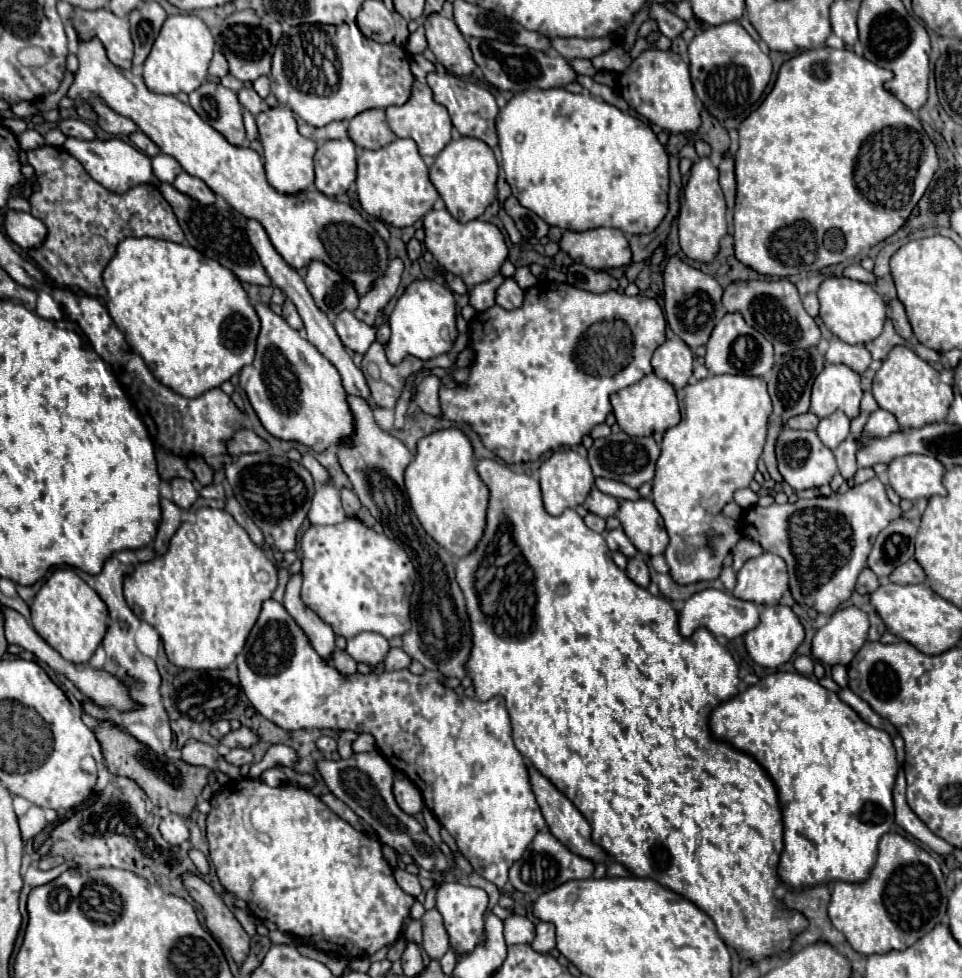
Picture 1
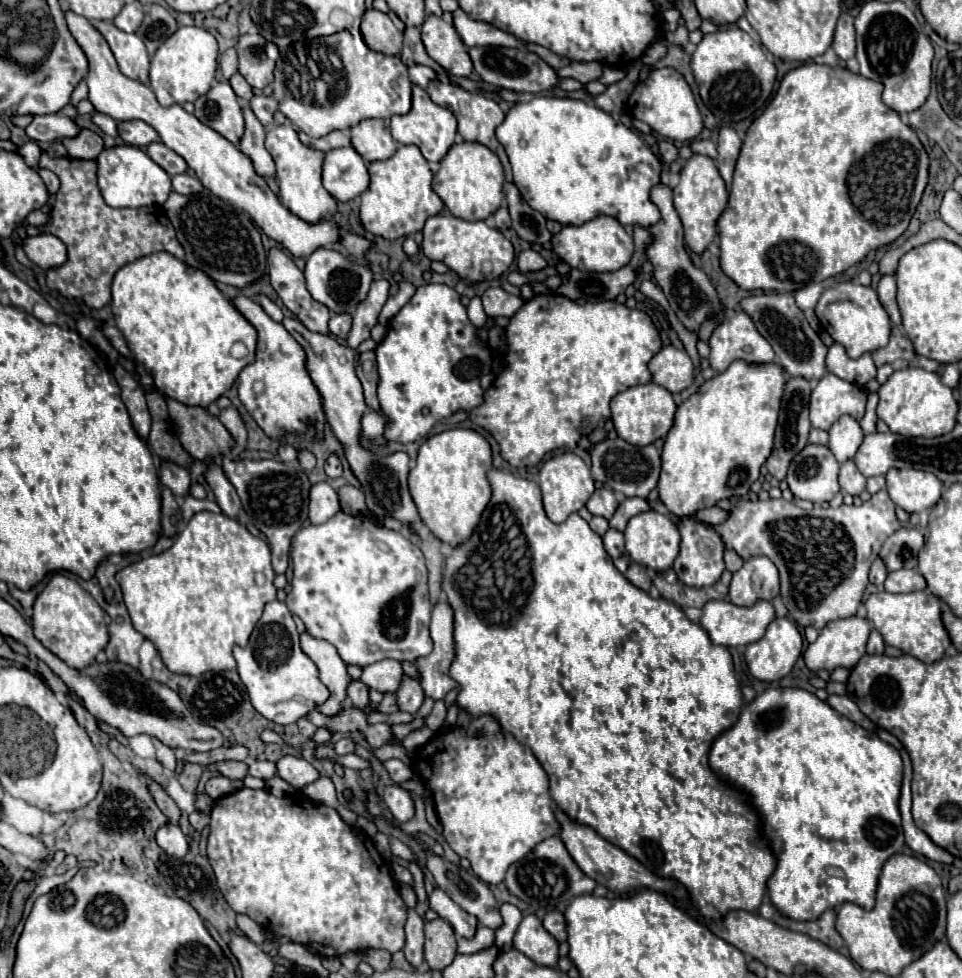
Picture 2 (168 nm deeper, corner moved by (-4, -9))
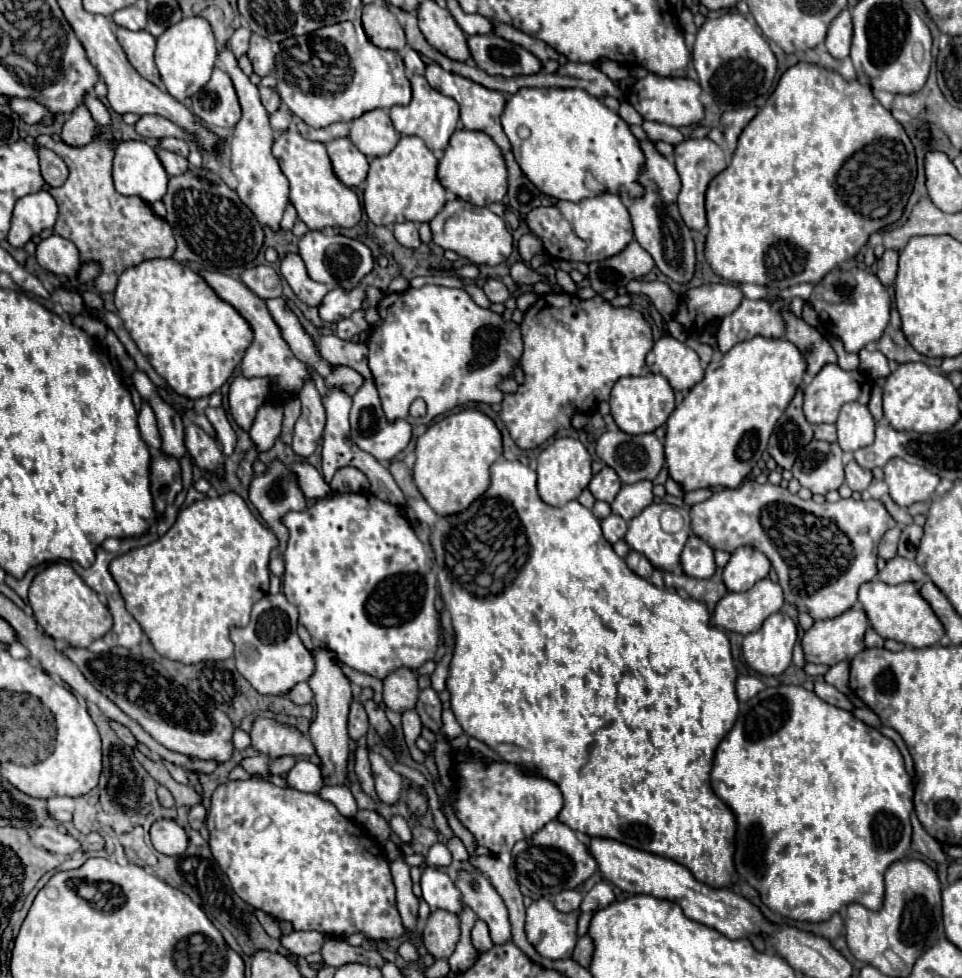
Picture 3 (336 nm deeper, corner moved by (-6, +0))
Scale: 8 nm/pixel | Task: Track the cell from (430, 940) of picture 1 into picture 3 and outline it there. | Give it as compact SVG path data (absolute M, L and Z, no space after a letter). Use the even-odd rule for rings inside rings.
M436 909L430 913L422 939L428 953L434 959L448 959L458 943L460 937L460 919L454 913L444 909Z

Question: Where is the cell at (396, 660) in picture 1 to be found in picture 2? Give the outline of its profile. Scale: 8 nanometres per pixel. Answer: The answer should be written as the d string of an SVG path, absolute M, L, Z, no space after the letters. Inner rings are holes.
M404 676L396 696L398 696L400 710L410 712L410 714L416 714L424 702L424 690L422 690L420 682L414 678L408 678L408 676Z

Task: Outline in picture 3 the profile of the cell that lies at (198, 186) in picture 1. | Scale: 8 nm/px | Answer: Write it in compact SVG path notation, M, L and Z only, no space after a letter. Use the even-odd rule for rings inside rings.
M156 149L158 151L158 157L166 169L166 173L172 177L172 175L182 175L186 173L188 169L188 159L172 153L172 151L164 151L164 149Z

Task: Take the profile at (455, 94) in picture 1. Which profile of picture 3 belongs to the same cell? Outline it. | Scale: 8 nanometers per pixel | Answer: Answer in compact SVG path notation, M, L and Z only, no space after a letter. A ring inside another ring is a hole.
M430 63L426 67L426 79L428 79L430 87L434 87L440 93L450 95L450 97L456 99L456 103L460 105L460 121L462 121L465 129L482 131L482 133L490 135L494 139L494 143L502 149L502 153L506 153L506 151L512 149L510 141L504 135L502 125L500 125L500 115L502 115L502 109L506 105L506 99L504 99L504 95L500 91L490 91L490 89L482 87L478 83L472 83L472 81L468 81L468 79L464 79L464 77L460 77L458 74L444 71L438 63Z

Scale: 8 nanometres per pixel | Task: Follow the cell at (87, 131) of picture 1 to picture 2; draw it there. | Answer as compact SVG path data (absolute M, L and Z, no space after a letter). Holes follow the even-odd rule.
M46 114L46 116L34 116L24 132L34 142L54 142L76 136L78 126L64 114Z

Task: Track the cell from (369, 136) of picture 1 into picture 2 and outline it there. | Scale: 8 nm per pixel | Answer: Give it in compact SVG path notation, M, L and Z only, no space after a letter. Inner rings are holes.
M362 120L350 132L352 132L354 150L366 162L388 160L400 146L390 134L388 120Z

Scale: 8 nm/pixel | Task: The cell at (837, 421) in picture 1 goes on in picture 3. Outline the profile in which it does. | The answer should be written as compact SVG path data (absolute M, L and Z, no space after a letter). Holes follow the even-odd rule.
M846 403L840 409L836 429L838 429L838 445L844 451L858 451L874 441L874 419L866 405Z

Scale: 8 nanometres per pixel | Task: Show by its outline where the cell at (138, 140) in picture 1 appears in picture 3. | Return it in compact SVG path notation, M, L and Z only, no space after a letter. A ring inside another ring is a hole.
M164 137L164 139L160 139L158 147L166 149L166 151L172 151L172 153L178 153L182 157L188 157L188 143L182 141L182 139L176 139L176 137Z

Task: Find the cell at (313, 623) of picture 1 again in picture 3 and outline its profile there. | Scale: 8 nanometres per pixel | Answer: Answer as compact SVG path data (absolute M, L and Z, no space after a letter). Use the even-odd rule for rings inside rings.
M314 647L312 649L314 661L316 661L316 671L310 677L308 685L314 693L316 701L316 721L310 725L310 737L316 747L316 753L322 757L322 773L324 773L324 785L338 785L338 783L348 783L346 781L346 763L348 763L348 731L346 731L346 721L348 721L348 709L352 703L352 691L350 691L350 681L342 673L338 655L328 649L328 647Z

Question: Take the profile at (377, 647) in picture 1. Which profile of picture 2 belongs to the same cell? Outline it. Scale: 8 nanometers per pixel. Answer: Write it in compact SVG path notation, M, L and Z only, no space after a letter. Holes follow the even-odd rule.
M384 660L384 662L376 662L372 666L366 666L362 672L362 682L368 688L374 688L382 694L392 692L396 694L400 688L400 682L404 678L402 672L402 664L396 660Z

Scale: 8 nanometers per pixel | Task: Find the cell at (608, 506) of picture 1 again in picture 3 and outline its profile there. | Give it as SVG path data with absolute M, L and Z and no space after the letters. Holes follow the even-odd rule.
M604 467L600 473L596 473L594 479L588 485L590 493L598 501L606 501L606 503L612 503L614 501L614 497L620 491L620 487L622 487L622 483L620 483L618 475L614 473L614 469L610 469L610 467Z

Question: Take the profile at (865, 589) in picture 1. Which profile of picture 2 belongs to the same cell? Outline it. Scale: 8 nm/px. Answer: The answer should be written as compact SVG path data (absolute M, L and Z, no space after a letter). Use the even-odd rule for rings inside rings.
M876 558L874 564L872 564L872 570L870 570L870 582L876 584L878 588L882 588L882 584L886 580L886 574L888 574L886 564L882 562L882 558Z

